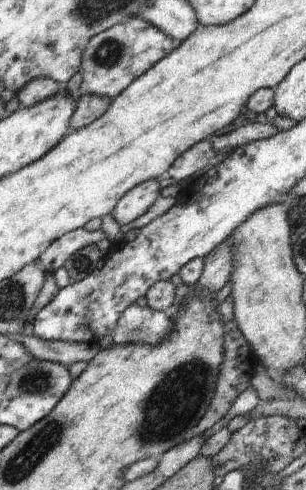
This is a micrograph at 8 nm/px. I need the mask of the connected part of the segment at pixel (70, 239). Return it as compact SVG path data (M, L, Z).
M79 228L64 235L62 238L56 239L47 251L43 252L39 259L39 264L47 272L54 272L61 269L71 259L74 253L77 253L84 247L103 241L107 235L103 229L90 232L85 228Z

